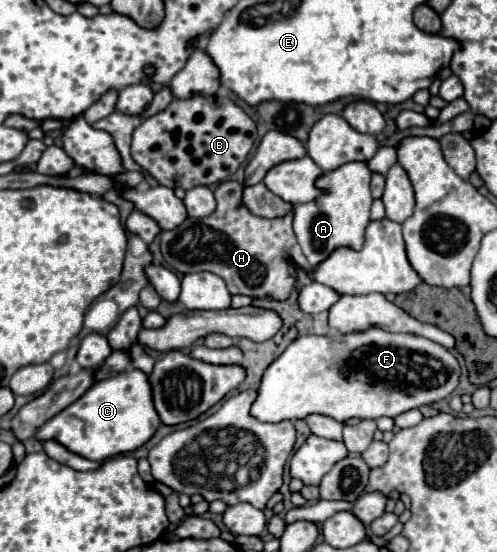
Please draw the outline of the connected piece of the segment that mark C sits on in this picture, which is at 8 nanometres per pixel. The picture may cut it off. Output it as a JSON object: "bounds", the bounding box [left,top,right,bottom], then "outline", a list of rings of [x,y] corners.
{"bounds":[35,368,161,462],"outline":[[[133,368],[95,382],[79,400],[37,428],[35,440],[55,440],[83,458],[103,462],[111,456],[143,446],[159,426],[161,420],[153,408],[147,374]]]}

